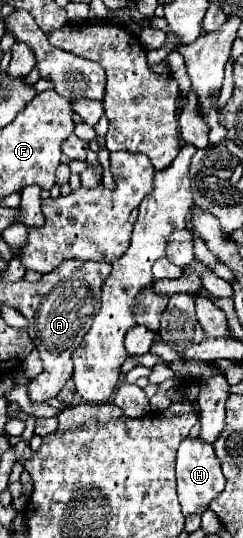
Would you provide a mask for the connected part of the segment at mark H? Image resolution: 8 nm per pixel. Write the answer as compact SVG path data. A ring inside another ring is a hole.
M187 437L177 451L177 493L179 493L179 503L181 503L181 513L193 515L193 513L203 513L209 503L223 491L225 487L225 477L221 473L221 465L215 457L213 445L207 441L201 441L201 437Z

